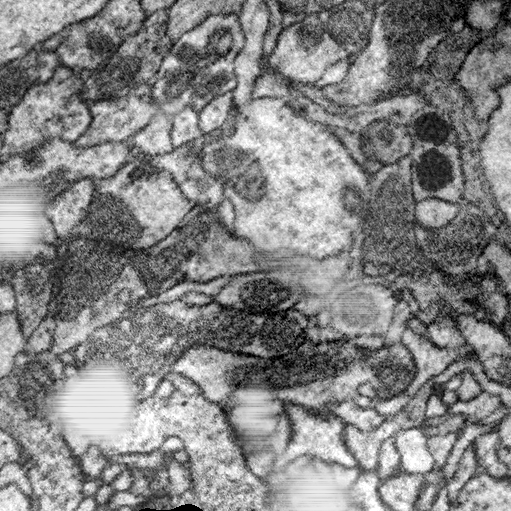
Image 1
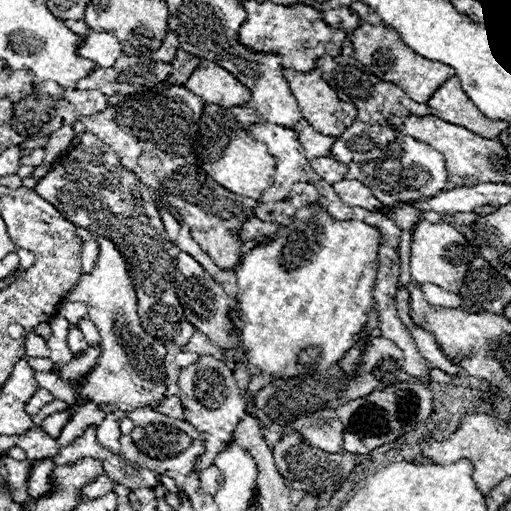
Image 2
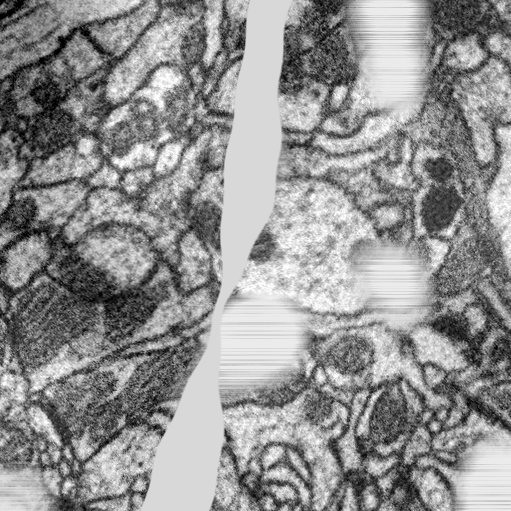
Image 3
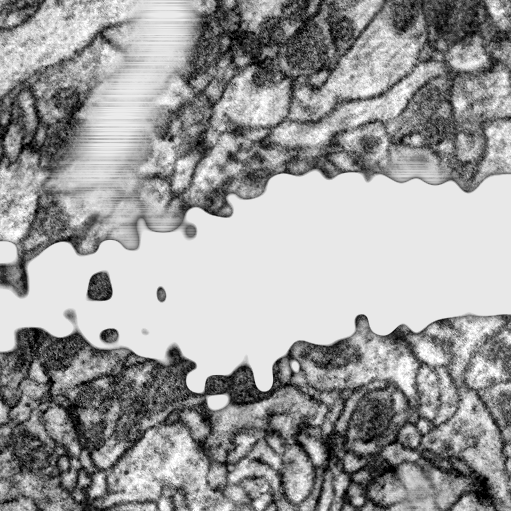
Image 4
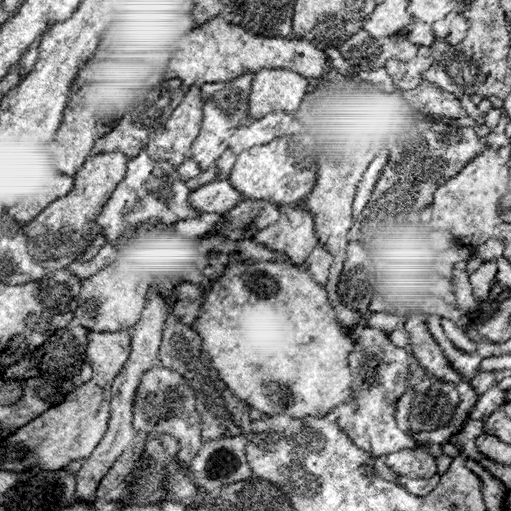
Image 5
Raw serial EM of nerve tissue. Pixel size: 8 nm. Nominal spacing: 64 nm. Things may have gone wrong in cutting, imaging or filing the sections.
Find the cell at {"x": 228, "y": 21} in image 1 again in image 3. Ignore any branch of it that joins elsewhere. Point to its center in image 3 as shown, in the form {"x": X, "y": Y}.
{"x": 159, "y": 113}

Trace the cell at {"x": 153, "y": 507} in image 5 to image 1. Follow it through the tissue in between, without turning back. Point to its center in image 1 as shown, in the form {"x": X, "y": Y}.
{"x": 503, "y": 58}

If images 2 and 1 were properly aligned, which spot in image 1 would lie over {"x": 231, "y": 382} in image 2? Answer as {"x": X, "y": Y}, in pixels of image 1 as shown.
{"x": 356, "y": 290}

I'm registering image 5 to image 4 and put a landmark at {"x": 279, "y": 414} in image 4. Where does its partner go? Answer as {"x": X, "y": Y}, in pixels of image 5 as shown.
{"x": 427, "y": 317}

